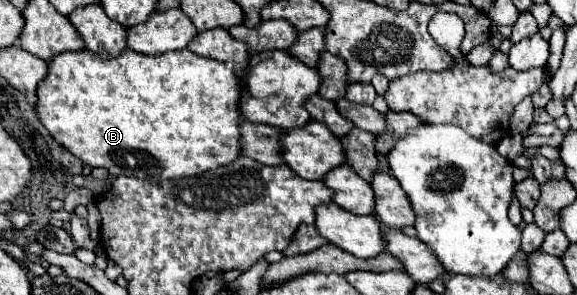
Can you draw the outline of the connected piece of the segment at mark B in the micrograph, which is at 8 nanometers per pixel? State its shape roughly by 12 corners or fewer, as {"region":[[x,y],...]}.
{"region":[[191,50],[49,62],[37,116],[113,176],[241,156],[233,66]]}

